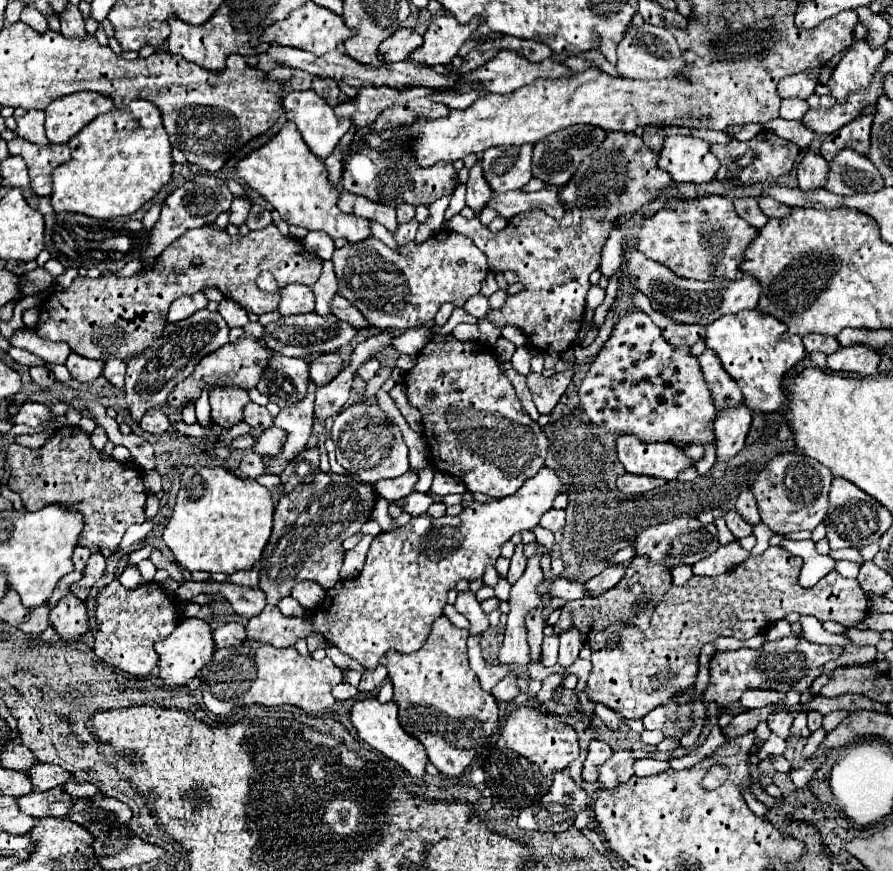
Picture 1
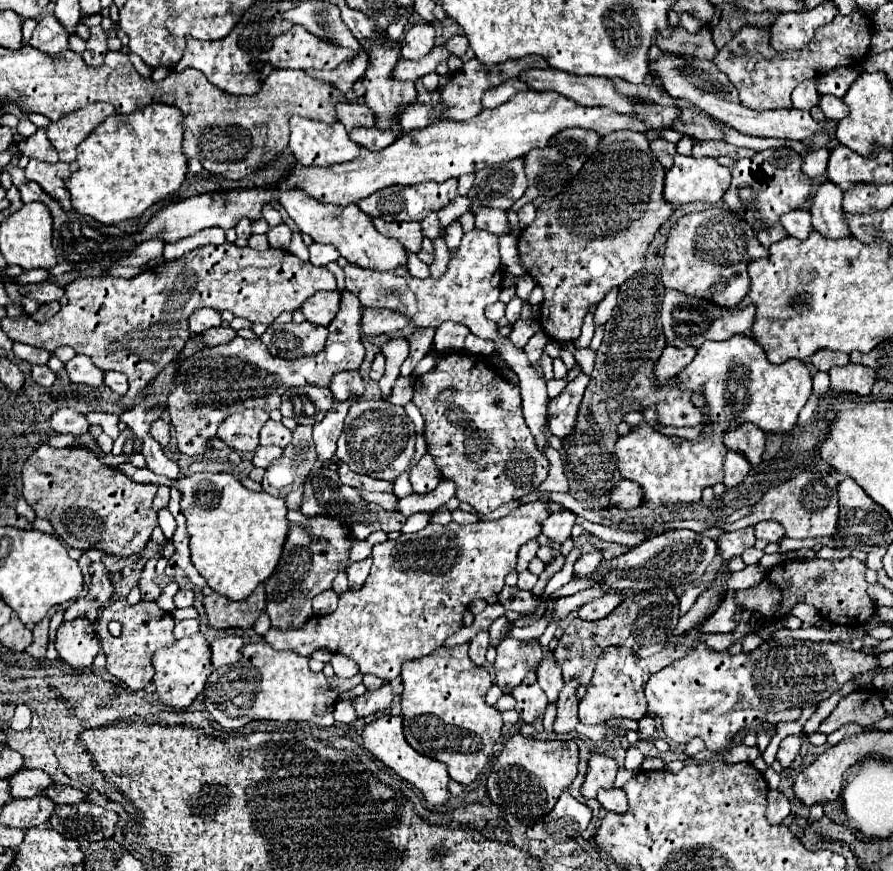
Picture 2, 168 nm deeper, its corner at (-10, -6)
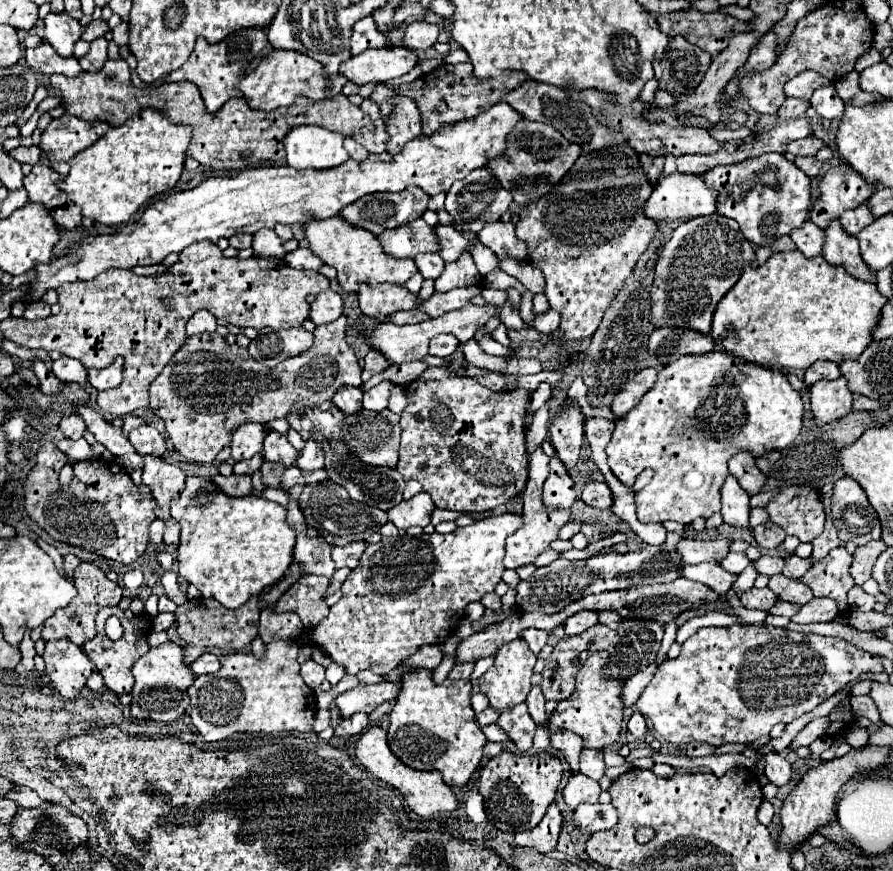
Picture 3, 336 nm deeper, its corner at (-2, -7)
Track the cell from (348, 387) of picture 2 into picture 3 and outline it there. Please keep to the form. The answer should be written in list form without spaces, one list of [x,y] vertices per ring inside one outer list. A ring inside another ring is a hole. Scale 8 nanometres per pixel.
[[[341,386],[341,390],[337,390],[337,394],[333,396],[333,404],[335,404],[343,414],[355,414],[355,412],[361,408],[361,398],[363,398],[361,388]]]

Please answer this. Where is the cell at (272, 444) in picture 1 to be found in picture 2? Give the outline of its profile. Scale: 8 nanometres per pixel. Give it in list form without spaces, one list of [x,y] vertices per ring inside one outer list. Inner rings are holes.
[[[259,447],[259,449],[255,451],[251,463],[253,463],[253,467],[263,467],[263,469],[267,469],[271,461],[275,461],[277,457],[281,457],[281,453],[283,453],[283,449],[277,449],[277,447]]]

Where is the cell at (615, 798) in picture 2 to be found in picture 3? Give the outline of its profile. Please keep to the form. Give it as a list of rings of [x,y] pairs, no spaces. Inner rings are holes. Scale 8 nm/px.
[[[581,804],[575,808],[577,830],[583,834],[593,834],[597,830],[607,830],[617,822],[617,810],[613,804]]]

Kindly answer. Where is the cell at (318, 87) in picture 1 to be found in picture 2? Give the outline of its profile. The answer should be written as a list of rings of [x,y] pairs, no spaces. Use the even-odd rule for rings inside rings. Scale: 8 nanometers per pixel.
[[[341,103],[341,105],[337,105],[337,117],[345,125],[347,131],[351,131],[355,127],[375,127],[375,115],[369,107]]]

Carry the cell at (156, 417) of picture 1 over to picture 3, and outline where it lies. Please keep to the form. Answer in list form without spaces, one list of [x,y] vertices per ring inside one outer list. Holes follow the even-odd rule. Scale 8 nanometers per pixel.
[[[141,424],[139,428],[131,430],[129,434],[129,442],[133,444],[133,448],[139,454],[153,454],[153,456],[161,456],[165,452],[165,440],[159,434],[157,428],[153,428],[151,424]]]

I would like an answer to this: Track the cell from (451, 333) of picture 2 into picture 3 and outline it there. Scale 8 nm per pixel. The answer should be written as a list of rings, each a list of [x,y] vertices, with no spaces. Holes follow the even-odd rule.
[[[441,334],[441,336],[435,336],[429,344],[429,354],[431,356],[449,356],[455,352],[455,348],[459,346],[459,340],[453,336],[453,334]]]

